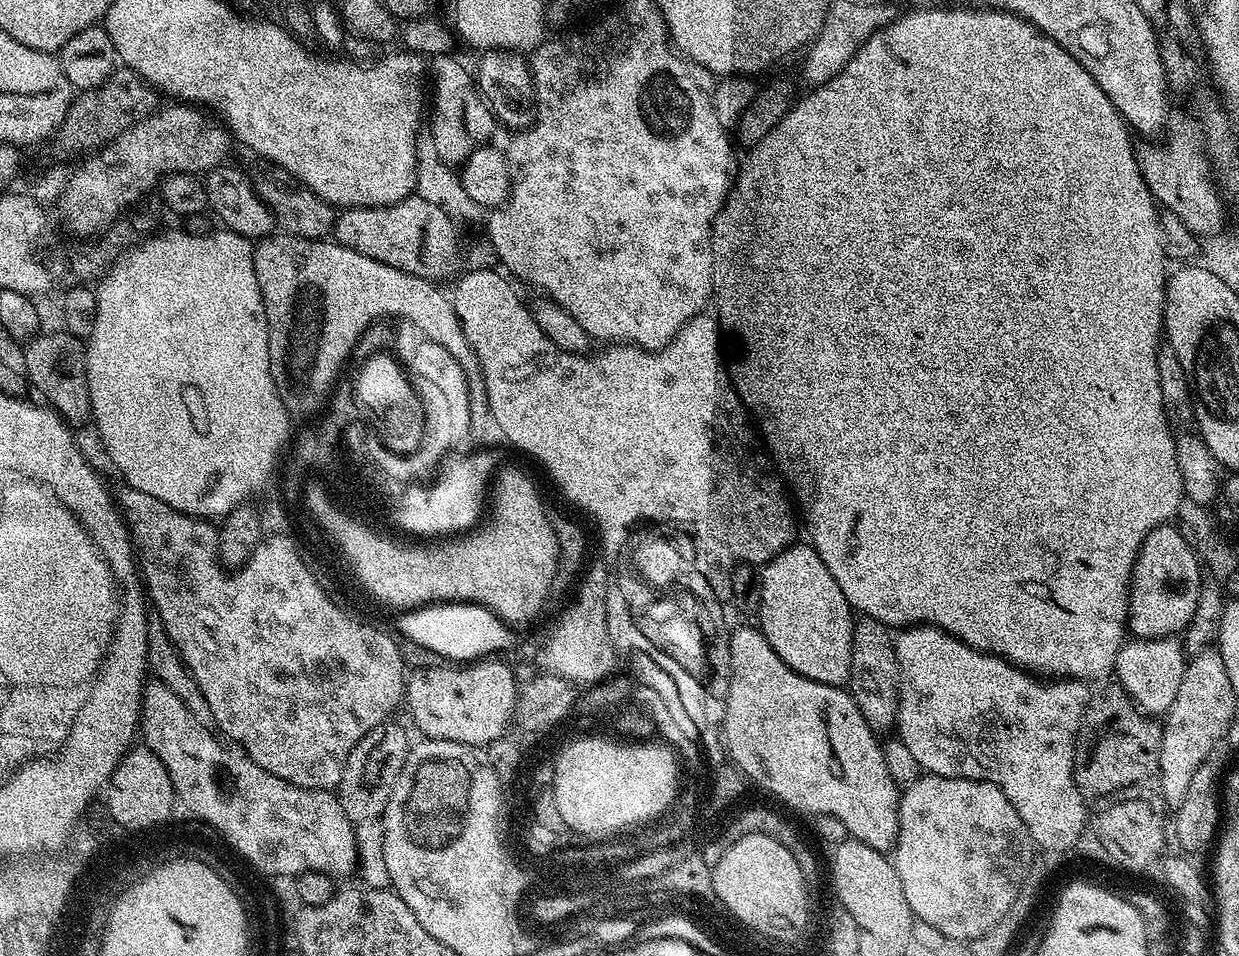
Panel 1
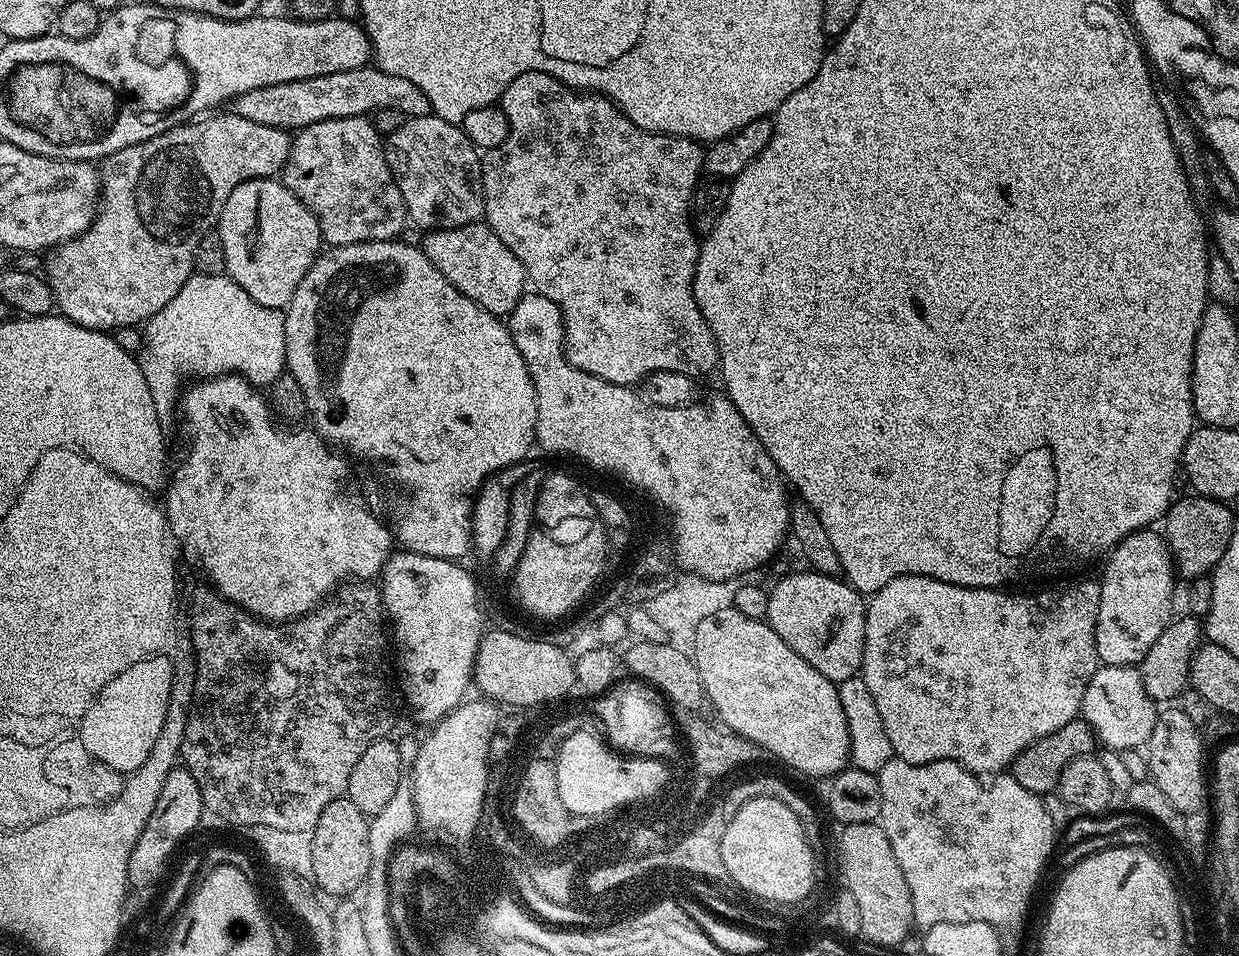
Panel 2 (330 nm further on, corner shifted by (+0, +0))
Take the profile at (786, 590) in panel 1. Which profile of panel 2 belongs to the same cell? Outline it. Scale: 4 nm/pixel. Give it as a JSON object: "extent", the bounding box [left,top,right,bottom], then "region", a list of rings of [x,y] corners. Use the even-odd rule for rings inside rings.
{"extent":[766,571,865,682],"region":[[[803,571],[784,576],[776,585],[771,585],[766,623],[794,654],[798,654],[798,658],[806,658],[818,674],[833,682],[855,677],[864,657],[865,597],[843,579]]]}

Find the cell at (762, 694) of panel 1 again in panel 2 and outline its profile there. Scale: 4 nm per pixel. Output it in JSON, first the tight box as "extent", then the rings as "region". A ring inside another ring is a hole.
{"extent":[691,607,850,778],"region":[[[732,607],[726,610],[718,610],[718,614],[710,614],[707,618],[702,618],[702,622],[698,622],[698,634],[694,638],[694,646],[691,651],[694,653],[695,664],[698,674],[701,676],[701,684],[704,687],[707,703],[709,705],[712,703],[716,707],[716,712],[720,715],[721,720],[719,723],[725,729],[736,733],[747,743],[749,740],[750,743],[765,748],[770,755],[777,756],[782,763],[789,764],[794,771],[801,772],[804,776],[827,778],[838,774],[843,768],[849,767],[850,730],[847,728],[846,714],[843,713],[842,702],[839,701],[837,685],[822,674],[818,674],[818,670],[814,670],[814,666],[810,666],[810,662],[806,662],[806,658],[798,658],[798,654],[794,654],[794,650],[790,650],[790,646],[786,646],[786,642],[782,642],[782,638],[778,638],[778,634],[768,623],[754,618],[746,618],[746,614],[738,614],[738,610],[734,610]]]}

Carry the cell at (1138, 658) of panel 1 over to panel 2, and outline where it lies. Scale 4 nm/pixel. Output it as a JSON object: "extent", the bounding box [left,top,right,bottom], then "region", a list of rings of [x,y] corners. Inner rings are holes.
{"extent":[1080,666,1158,754],"region":[[[1107,666],[1097,667],[1096,673],[1086,686],[1086,694],[1080,703],[1082,718],[1096,734],[1096,739],[1105,749],[1115,750],[1121,754],[1129,749],[1143,749],[1150,738],[1150,730],[1154,730],[1154,722],[1158,715],[1158,704],[1146,694],[1146,686],[1140,677],[1140,669],[1136,666]]]}

